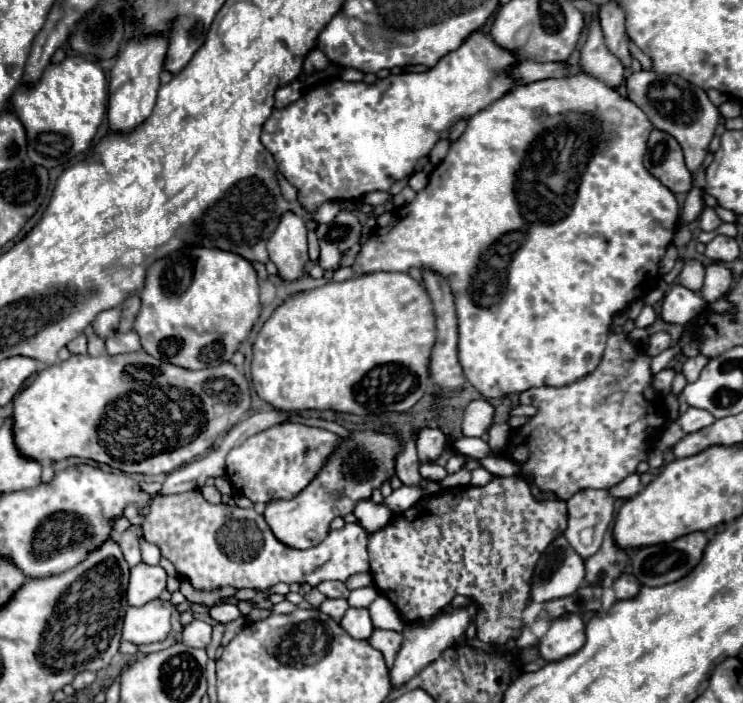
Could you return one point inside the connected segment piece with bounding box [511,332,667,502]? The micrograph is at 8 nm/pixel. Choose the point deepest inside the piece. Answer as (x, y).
(592, 434)

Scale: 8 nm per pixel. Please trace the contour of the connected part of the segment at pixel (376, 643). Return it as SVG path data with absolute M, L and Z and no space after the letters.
M375 630L371 634L371 638L369 638L369 644L383 654L387 666L391 668L397 652L401 650L403 634L401 632L395 632L395 630Z

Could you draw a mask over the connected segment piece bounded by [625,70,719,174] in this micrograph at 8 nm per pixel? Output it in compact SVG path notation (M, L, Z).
M645 70L631 72L625 80L625 86L627 86L627 98L647 114L653 128L671 134L679 142L685 156L685 166L689 168L691 174L695 174L709 152L709 142L719 122L719 110L707 98L705 90L701 90L699 86L693 86L681 76L657 74L657 72L645 72Z

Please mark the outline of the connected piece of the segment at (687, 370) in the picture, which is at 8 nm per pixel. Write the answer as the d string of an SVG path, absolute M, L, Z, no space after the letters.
M703 354L693 356L693 358L687 358L687 362L683 364L683 374L685 374L687 382L695 382L699 378L699 372L705 368L707 362L709 362L709 358L703 356Z

